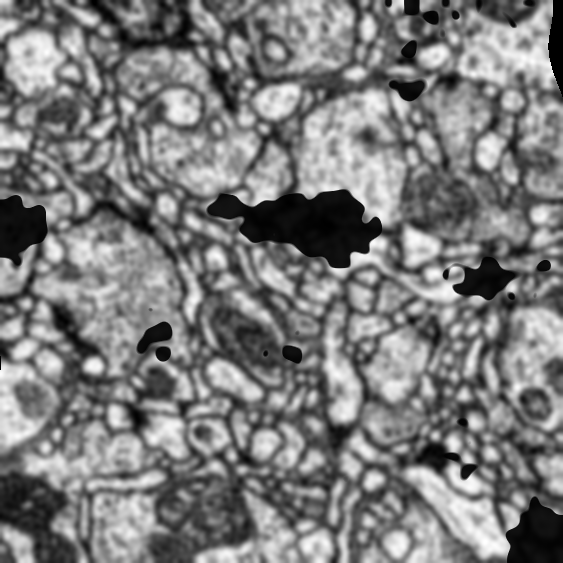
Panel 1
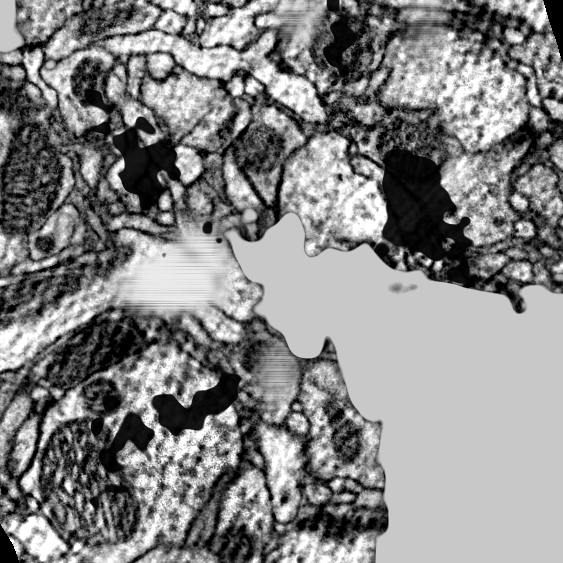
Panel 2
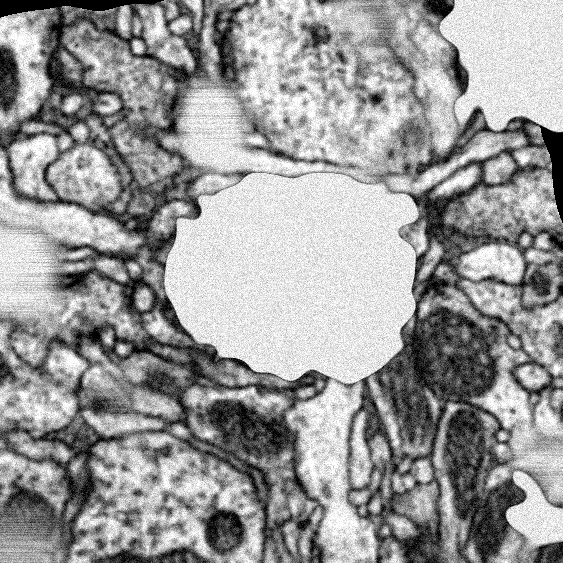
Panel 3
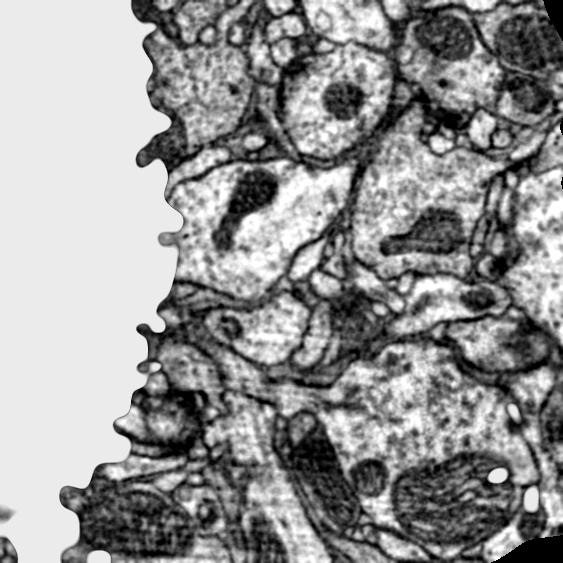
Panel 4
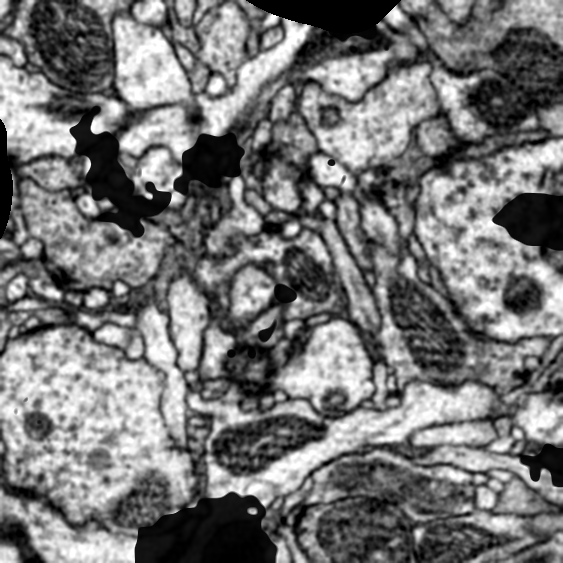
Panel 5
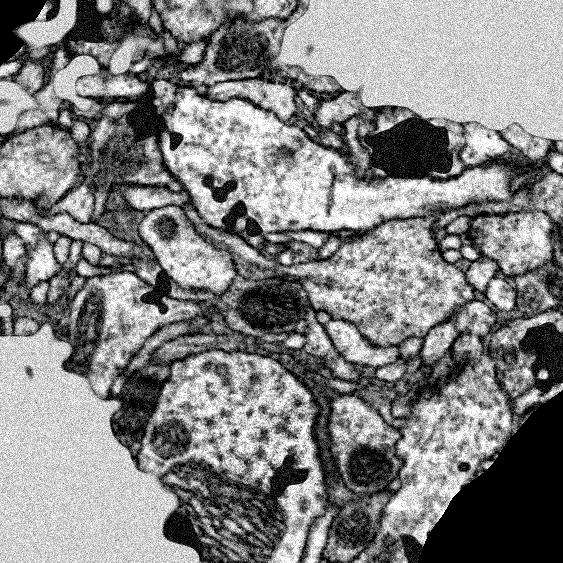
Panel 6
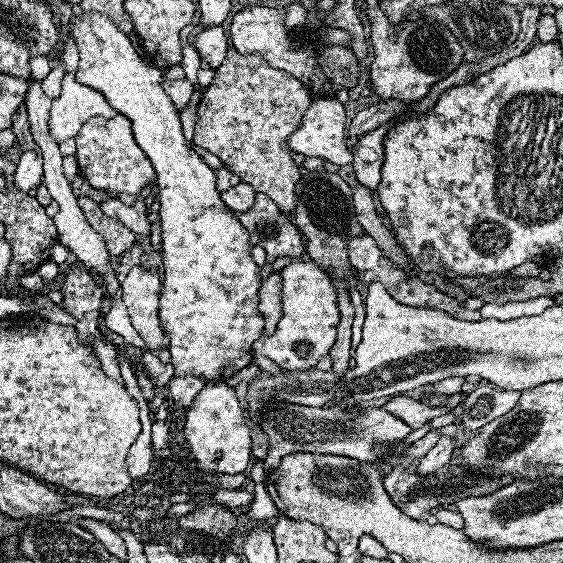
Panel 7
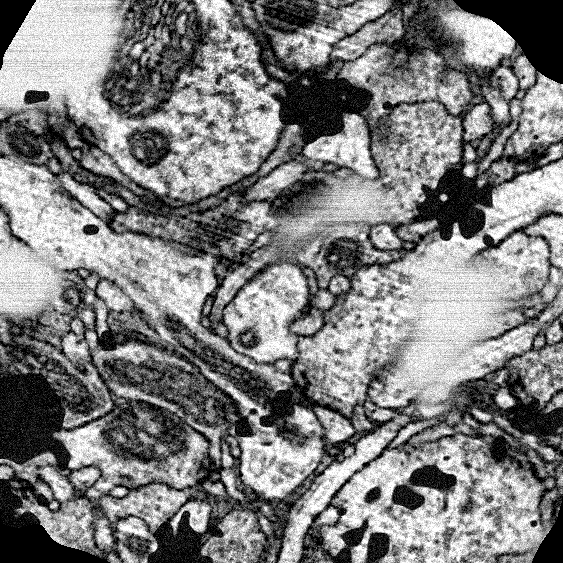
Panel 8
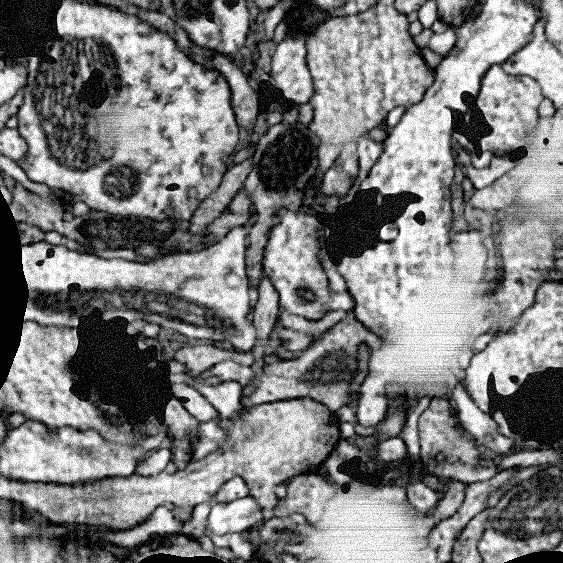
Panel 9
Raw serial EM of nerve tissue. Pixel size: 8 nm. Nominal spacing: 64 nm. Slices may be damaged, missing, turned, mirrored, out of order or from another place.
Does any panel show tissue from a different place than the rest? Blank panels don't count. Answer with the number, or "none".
1

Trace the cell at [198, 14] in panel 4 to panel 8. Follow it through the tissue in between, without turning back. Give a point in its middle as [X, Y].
[544, 373]

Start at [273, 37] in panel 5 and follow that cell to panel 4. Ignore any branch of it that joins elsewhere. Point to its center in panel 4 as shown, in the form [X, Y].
[501, 139]

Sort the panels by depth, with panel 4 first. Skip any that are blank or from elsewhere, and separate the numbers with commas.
4, 2, 6, 9, 7, 8, 3, 5

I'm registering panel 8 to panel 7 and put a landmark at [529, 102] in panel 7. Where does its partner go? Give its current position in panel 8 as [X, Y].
[181, 9]

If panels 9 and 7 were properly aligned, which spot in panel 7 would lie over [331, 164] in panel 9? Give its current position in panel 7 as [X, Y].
[280, 213]

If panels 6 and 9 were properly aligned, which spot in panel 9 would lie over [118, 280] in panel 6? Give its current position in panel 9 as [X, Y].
[233, 307]

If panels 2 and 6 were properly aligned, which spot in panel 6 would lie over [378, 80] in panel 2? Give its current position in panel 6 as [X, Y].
[169, 19]

